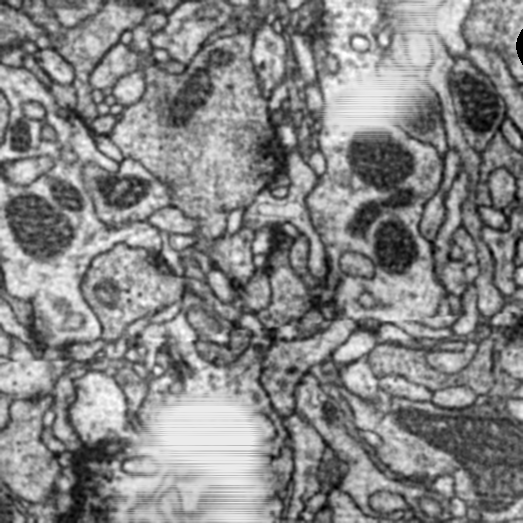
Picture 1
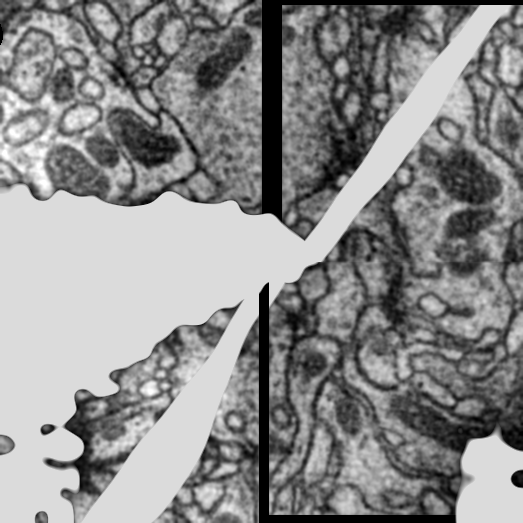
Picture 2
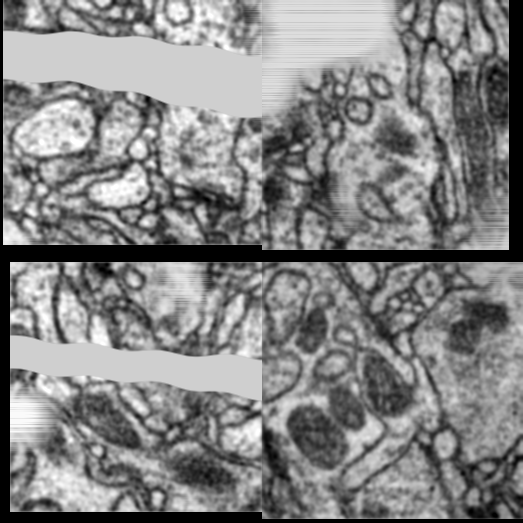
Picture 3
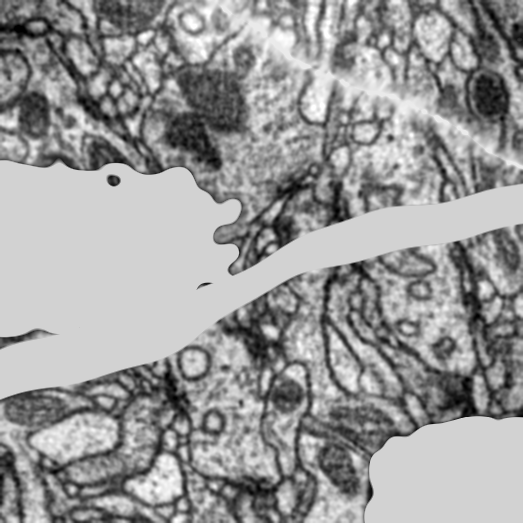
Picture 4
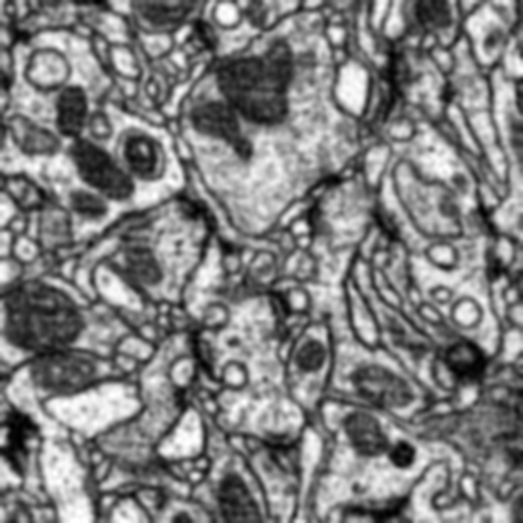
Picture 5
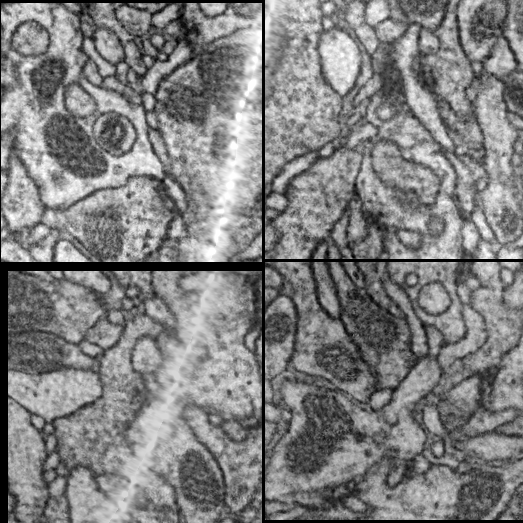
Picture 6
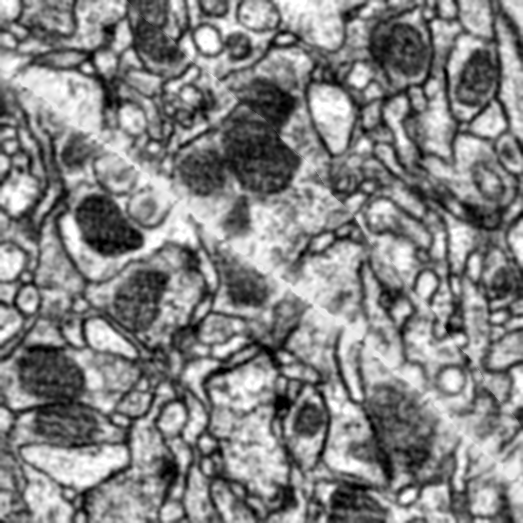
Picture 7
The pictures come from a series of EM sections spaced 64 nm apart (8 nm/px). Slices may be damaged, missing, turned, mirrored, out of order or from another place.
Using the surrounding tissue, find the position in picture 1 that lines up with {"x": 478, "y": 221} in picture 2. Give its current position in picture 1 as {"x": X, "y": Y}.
{"x": 392, "y": 201}

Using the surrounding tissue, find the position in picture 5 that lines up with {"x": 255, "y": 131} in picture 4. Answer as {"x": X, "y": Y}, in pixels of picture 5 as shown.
{"x": 287, "y": 116}

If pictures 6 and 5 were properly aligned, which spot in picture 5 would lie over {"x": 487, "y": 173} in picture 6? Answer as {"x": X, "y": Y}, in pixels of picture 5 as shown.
{"x": 511, "y": 184}

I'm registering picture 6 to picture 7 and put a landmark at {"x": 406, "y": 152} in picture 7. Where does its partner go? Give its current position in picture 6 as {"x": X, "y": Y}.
{"x": 416, "y": 95}

